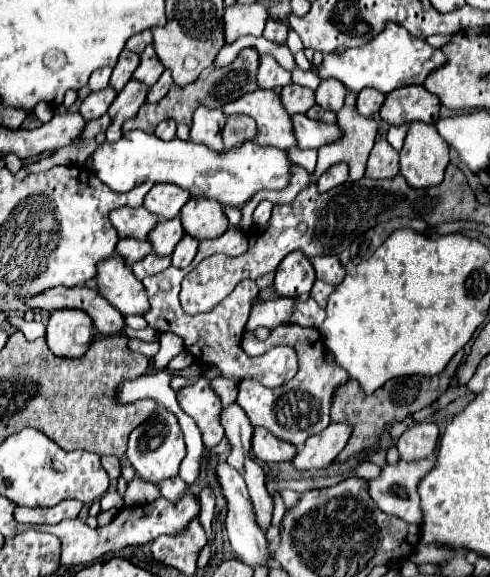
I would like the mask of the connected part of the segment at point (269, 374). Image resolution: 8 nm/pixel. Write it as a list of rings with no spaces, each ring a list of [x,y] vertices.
[[[169,266],[167,270],[155,274],[155,276],[147,276],[143,280],[143,286],[147,290],[149,296],[149,312],[143,314],[143,318],[147,320],[147,326],[157,330],[157,332],[173,332],[183,340],[183,346],[189,354],[195,356],[195,362],[203,364],[203,366],[215,366],[219,368],[225,376],[235,378],[237,382],[243,378],[255,378],[257,382],[275,388],[281,386],[285,382],[289,382],[297,370],[299,370],[299,362],[297,362],[297,354],[293,348],[281,344],[271,348],[269,352],[265,352],[263,356],[251,358],[247,356],[241,346],[241,334],[245,330],[251,306],[255,302],[255,298],[259,296],[259,288],[257,284],[253,284],[251,279],[243,280],[243,284],[239,284],[235,288],[235,292],[231,292],[215,310],[207,312],[207,314],[197,314],[197,316],[189,316],[183,312],[181,304],[179,304],[179,284],[183,280],[185,274],[189,274],[189,268],[173,268]]]

